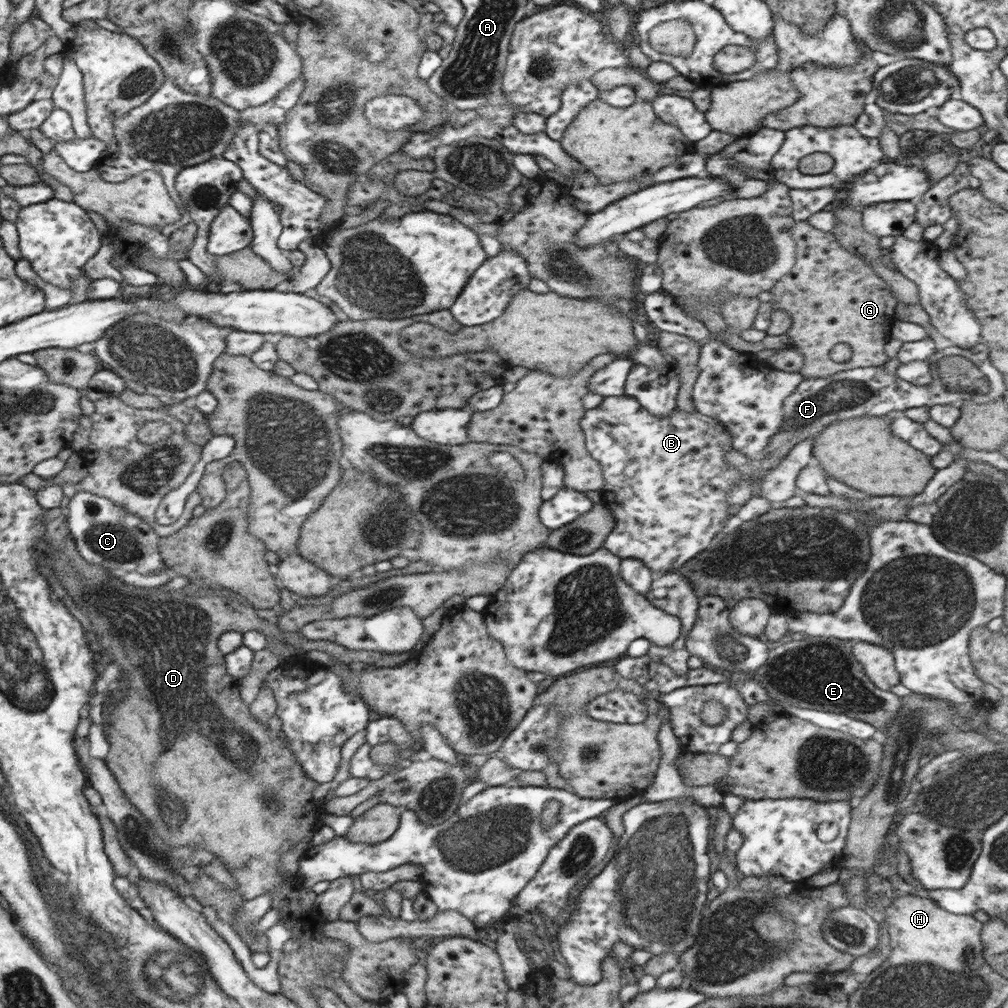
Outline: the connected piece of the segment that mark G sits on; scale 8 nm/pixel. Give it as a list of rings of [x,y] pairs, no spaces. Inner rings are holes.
[[[800,221],[790,227],[790,234],[796,246],[796,263],[790,274],[782,276],[769,291],[773,296],[773,308],[786,310],[786,314],[790,314],[792,318],[792,326],[786,334],[792,338],[793,347],[804,357],[801,375],[804,378],[826,378],[848,369],[883,365],[888,359],[884,346],[890,339],[890,326],[895,320],[894,308],[899,301],[892,296],[889,285],[859,255],[841,248],[833,233],[818,230],[808,221]],[[840,342],[849,344],[852,349],[852,356],[848,361],[835,362],[828,355]]]

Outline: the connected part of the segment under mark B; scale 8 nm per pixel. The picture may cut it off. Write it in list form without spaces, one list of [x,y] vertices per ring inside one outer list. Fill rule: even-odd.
[[[627,395],[604,397],[603,401],[593,409],[585,410],[584,418],[579,422],[580,427],[585,433],[585,446],[588,452],[600,463],[602,474],[604,474],[604,485],[602,485],[602,504],[608,507],[608,510],[615,516],[615,528],[606,536],[602,546],[611,553],[618,556],[620,560],[627,558],[636,558],[642,561],[642,564],[648,566],[652,571],[662,570],[662,572],[674,572],[674,569],[680,568],[684,563],[693,559],[697,554],[706,550],[714,538],[722,534],[726,528],[728,516],[730,516],[730,505],[728,505],[728,492],[732,484],[738,484],[740,480],[740,471],[738,467],[730,466],[724,461],[726,452],[732,450],[732,435],[728,427],[714,419],[695,412],[682,412],[677,407],[670,415],[654,415],[646,410],[636,398]]]

